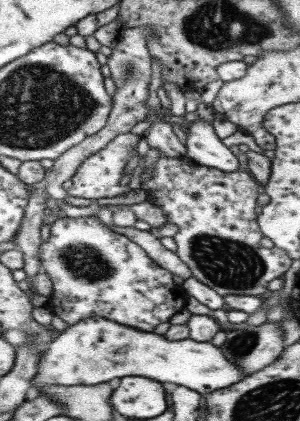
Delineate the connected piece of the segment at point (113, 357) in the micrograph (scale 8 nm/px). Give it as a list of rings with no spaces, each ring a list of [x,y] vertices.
[[[90,316],[86,320],[70,324],[66,330],[56,334],[48,349],[44,351],[44,355],[37,361],[37,376],[32,381],[30,392],[31,395],[36,395],[40,388],[48,385],[95,386],[102,382],[110,383],[108,380],[112,380],[112,383],[115,384],[116,378],[121,379],[126,376],[142,376],[162,384],[176,384],[203,395],[244,381],[246,373],[240,369],[240,365],[230,361],[219,346],[215,346],[211,342],[196,342],[192,338],[168,340],[165,335],[144,332],[144,330],[138,330],[132,326],[124,326],[124,324],[106,320],[105,317]]]

